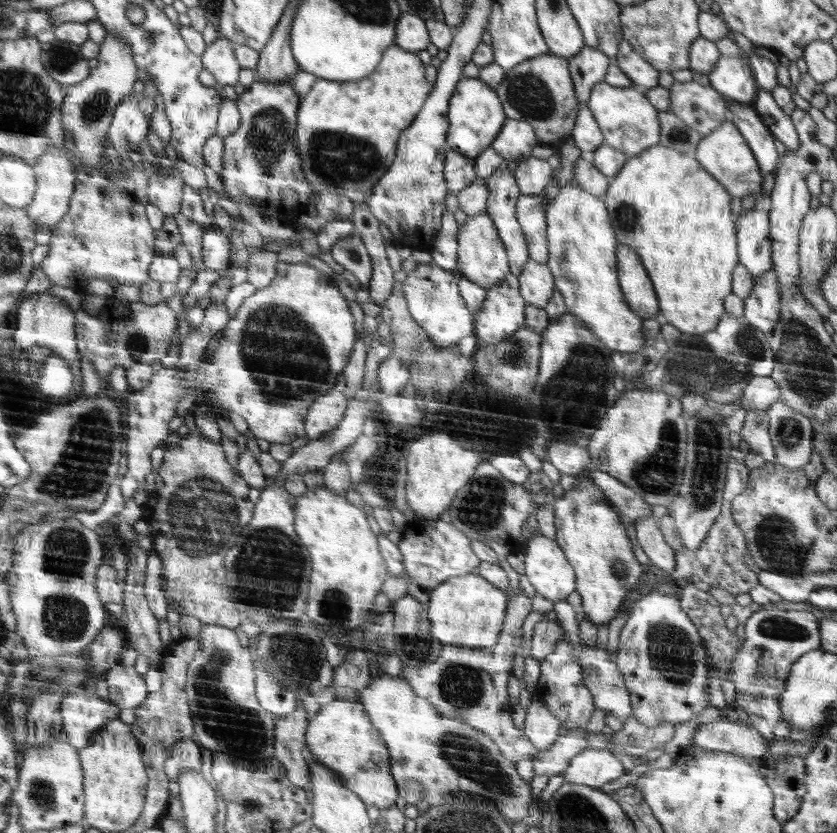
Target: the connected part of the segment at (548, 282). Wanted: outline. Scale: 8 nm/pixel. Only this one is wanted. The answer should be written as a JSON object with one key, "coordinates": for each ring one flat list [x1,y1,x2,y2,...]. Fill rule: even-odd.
{"coordinates":[[530,259,520,276,520,291,526,304,544,308,553,298,555,290,556,278,549,265]]}

